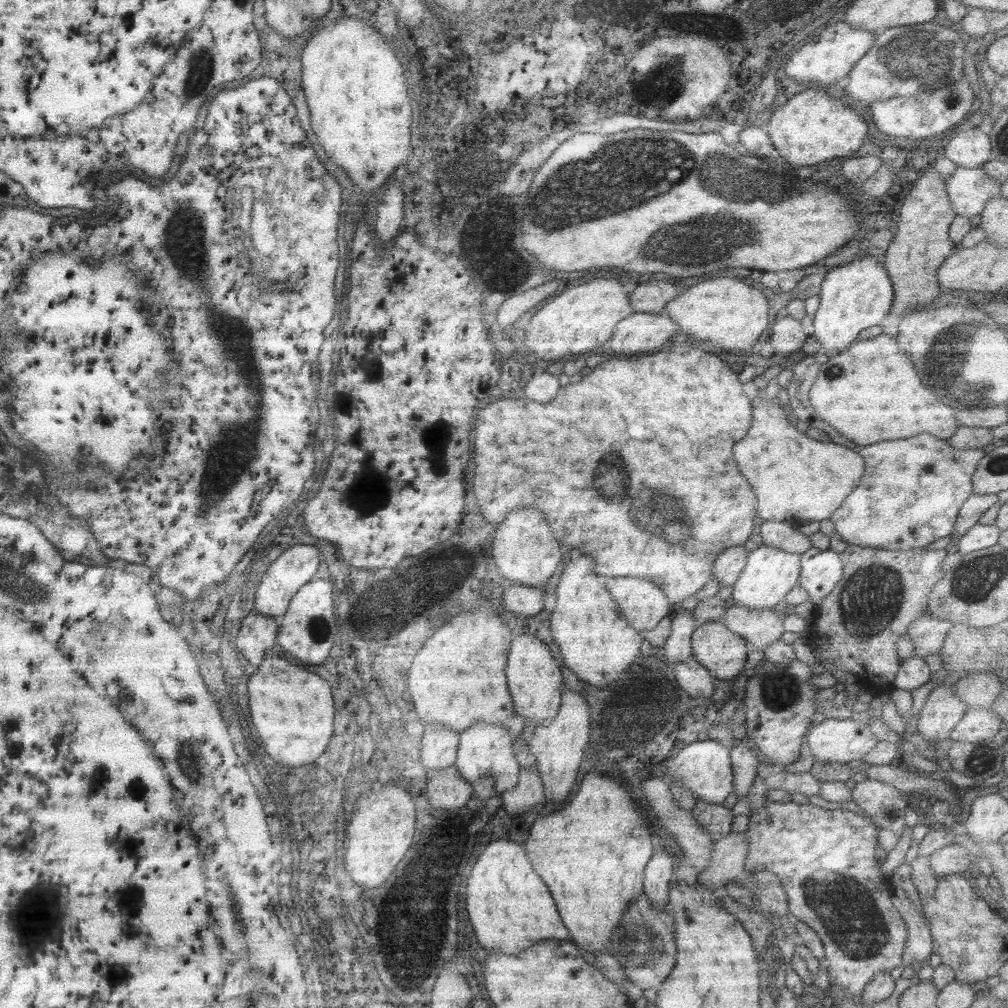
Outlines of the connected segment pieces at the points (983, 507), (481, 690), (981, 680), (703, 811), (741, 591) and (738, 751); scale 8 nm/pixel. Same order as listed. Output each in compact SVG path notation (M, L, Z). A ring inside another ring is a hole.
M971 494L965 500L965 503L959 508L955 519L950 538L965 534L972 526L977 524L979 517L989 508L998 504L995 494Z
M495 606L495 612L493 608L473 608L473 610L467 610L467 612L461 612L457 616L453 616L447 624L439 626L435 630L435 634L431 634L431 638L417 650L413 662L411 662L411 668L409 668L409 674L407 674L407 690L411 694L411 702L413 702L413 708L415 708L415 714L419 716L421 722L425 724L441 724L449 730L457 730L459 733L461 730L467 730L468 726L471 726L474 722L486 722L487 724L501 724L504 725L508 723L509 718L514 714L514 708L512 705L511 697L509 696L506 687L506 678L504 675L506 660L508 650L510 647L510 640L513 637L513 631L510 631L503 625L503 622L499 620L499 615L497 615L497 608Z
M974 672L955 681L953 692L967 708L989 708L995 697L1003 692L999 688L1001 684L995 676L989 676L988 672Z
M697 800L690 813L700 827L707 832L713 843L731 833L730 826L733 815L721 804L707 804Z
M762 544L746 554L745 566L732 584L729 599L735 606L742 606L747 610L773 609L773 606L784 600L784 596L798 584L799 567L799 554L789 554Z
M738 733L736 744L728 749L732 770L732 792L737 798L745 798L753 781L756 779L756 768L759 764L753 749L741 745Z

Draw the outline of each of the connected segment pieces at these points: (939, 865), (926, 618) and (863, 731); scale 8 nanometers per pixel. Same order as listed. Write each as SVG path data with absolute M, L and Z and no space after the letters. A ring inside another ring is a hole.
M957 844L943 846L935 850L933 853L927 854L927 863L929 863L929 869L933 871L935 879L959 874L963 868L968 868L969 856L967 852L957 846Z
M926 612L907 626L907 636L913 647L913 657L925 658L940 652L950 622L937 620Z
M820 718L803 736L809 747L810 755L817 762L835 762L837 764L853 764L859 766L861 758L877 744L877 739L871 734L869 727L853 719Z

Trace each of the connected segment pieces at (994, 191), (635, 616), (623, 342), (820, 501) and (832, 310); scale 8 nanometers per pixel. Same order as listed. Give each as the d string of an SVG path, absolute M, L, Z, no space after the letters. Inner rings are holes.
M957 166L953 174L949 175L944 181L944 189L954 214L969 219L980 214L987 200L1000 196L1000 183L989 178L989 175L985 174L981 167Z
M609 578L605 590L616 603L620 615L633 630L651 630L673 609L658 586L637 578Z
M632 312L617 322L604 346L614 356L641 356L667 341L675 330L665 312L653 316Z
M753 394L751 404L753 404L753 410L751 410L753 420L751 420L751 426L749 426L747 434L745 434L745 436L743 436L743 438L733 446L733 460L735 460L735 464L737 464L739 472L741 472L741 476L747 480L747 484L751 486L751 490L753 490L753 494L755 494L755 498L757 498L757 518L762 521L790 523L793 526L797 526L804 520L809 523L819 522L820 520L829 518L839 505L841 505L841 502L843 502L843 500L857 486L857 483L864 474L864 460L861 460L861 456L859 456L859 454L855 454L855 452L851 452L851 450L847 450L847 448L843 448L843 446L837 446L837 444L831 444L831 442L829 442L829 444L827 444L827 442L813 442L813 440L811 440L811 438L807 438L805 434L799 434L799 432L795 430L796 422L787 420L787 418L791 417L788 415L785 407L779 406L779 400L777 400L777 398L767 398L767 400L765 400L765 398L761 398L761 394Z
M865 252L856 260L839 266L833 266L825 274L823 280L818 283L818 306L812 317L812 332L821 346L821 351L835 353L842 351L851 345L856 339L857 333L864 328L879 325L879 322L888 316L888 310L892 303L892 282L882 263L875 261L873 257Z

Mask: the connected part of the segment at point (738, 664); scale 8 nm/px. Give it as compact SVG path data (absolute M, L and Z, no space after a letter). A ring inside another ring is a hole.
M711 621L696 626L691 633L692 657L715 679L729 680L737 676L746 662L746 642L732 631L727 630L721 621Z

